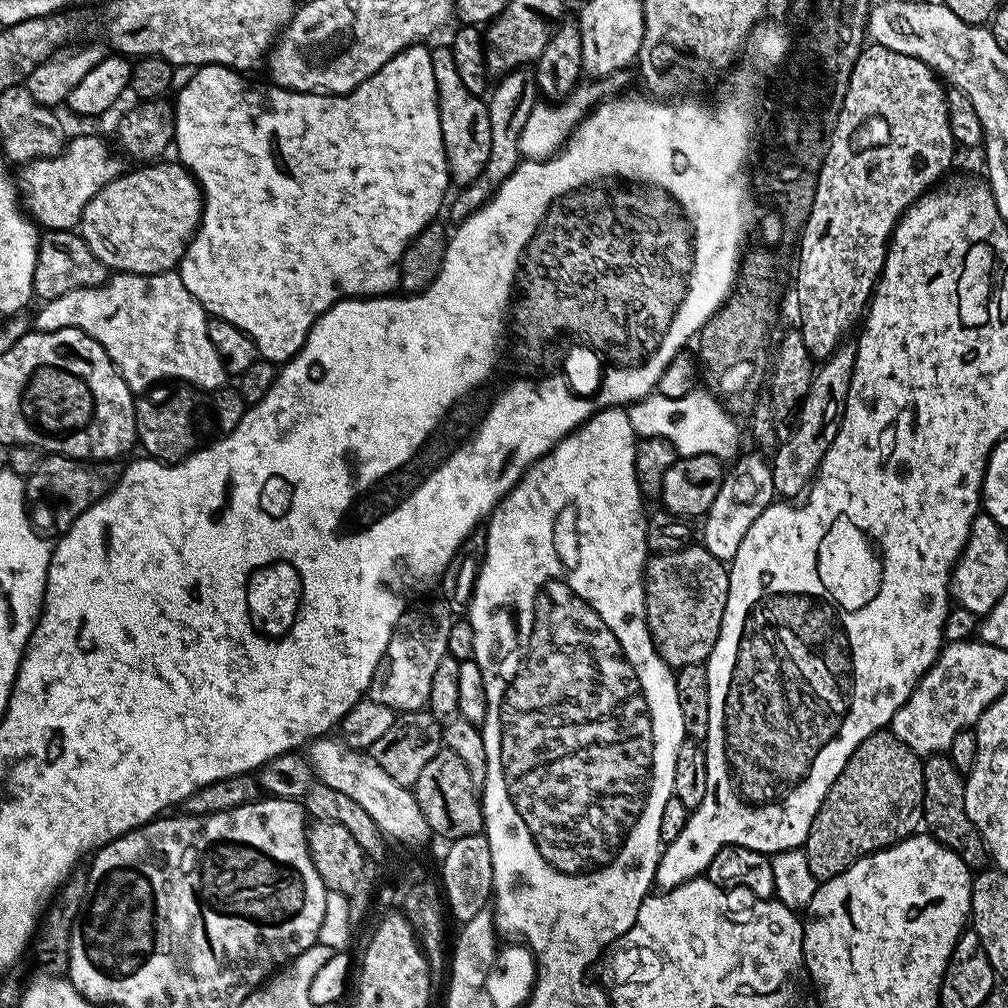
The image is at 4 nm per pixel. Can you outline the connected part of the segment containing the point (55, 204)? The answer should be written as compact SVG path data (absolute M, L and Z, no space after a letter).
M76 136L65 143L58 155L23 165L19 169L20 176L18 172L18 196L23 211L30 214L41 229L75 229L90 198L94 198L102 186L121 175L121 157L113 152L96 136Z

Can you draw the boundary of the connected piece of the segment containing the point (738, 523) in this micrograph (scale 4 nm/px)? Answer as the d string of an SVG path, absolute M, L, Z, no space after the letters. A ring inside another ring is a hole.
M743 453L724 475L722 486L719 487L718 495L711 503L710 510L703 517L702 546L710 550L716 558L725 564L731 562L738 552L738 547L746 536L754 519L762 510L771 505L776 498L773 486L772 467L769 461L761 453ZM746 454L746 455L745 455Z

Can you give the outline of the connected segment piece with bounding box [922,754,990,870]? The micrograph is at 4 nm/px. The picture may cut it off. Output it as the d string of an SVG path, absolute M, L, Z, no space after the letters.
M946 754L929 756L924 760L924 818L922 824L942 846L954 850L954 854L958 854L958 858L962 858L962 862L967 868L980 870L989 863L990 857L982 834L976 829L974 822L970 822L970 814L966 814L965 779L965 773L959 772L952 759Z

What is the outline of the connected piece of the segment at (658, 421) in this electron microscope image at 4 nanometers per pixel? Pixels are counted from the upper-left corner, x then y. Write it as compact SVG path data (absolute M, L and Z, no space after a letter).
M693 390L682 398L668 398L659 394L646 396L631 405L627 414L637 437L666 438L680 456L710 454L722 462L728 462L741 451L740 428L732 417L735 415L707 390Z

